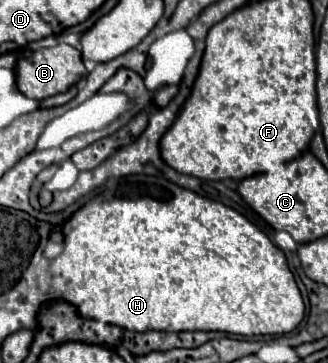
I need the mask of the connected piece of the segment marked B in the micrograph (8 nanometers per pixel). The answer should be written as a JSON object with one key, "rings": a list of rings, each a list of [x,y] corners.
{"rings":[[[56,44],[52,48],[40,48],[30,58],[18,58],[16,62],[16,84],[18,90],[34,100],[44,100],[48,96],[66,92],[72,84],[82,80],[86,74],[86,68],[80,58],[80,50],[68,44]]]}

